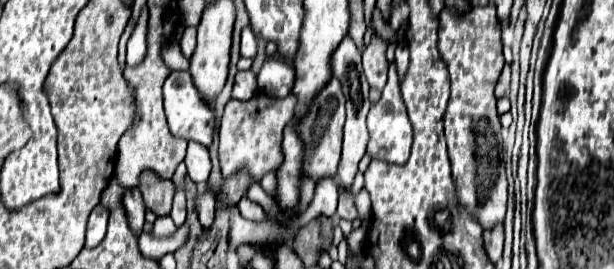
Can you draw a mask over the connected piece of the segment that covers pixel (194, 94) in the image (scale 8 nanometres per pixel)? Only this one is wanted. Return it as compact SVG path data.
M173 72L167 78L167 84L163 86L163 96L165 96L165 116L169 122L169 130L173 136L177 138L185 138L185 140L193 140L199 142L201 146L209 148L213 142L213 134L215 134L215 112L211 108L209 102L205 102L201 98L201 94L197 92L191 74L189 72Z

